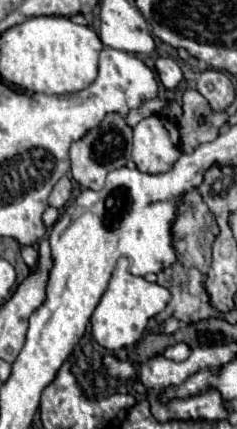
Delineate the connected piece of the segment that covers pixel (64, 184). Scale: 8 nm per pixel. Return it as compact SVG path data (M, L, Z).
M61 177L55 183L55 187L53 187L51 195L49 195L49 205L61 209L61 207L65 207L65 203L69 201L69 197L71 197L71 181L67 177Z

